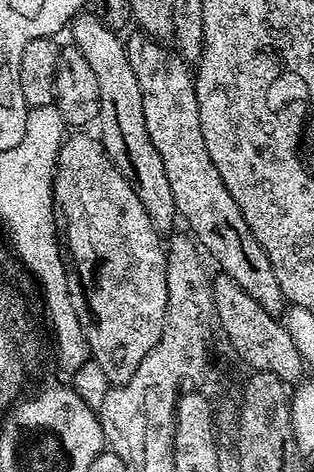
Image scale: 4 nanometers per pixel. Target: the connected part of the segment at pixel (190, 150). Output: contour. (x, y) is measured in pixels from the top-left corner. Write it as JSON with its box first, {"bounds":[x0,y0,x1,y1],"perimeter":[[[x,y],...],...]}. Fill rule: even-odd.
{"bounds":[126,31,286,314],"perimeter":[[[143,31],[135,32],[126,37],[130,67],[134,67],[134,75],[138,75],[146,131],[150,131],[158,155],[162,155],[162,167],[166,167],[166,179],[174,194],[179,220],[188,224],[187,232],[195,238],[199,248],[220,264],[219,272],[223,276],[234,279],[234,283],[267,313],[283,314],[286,302],[282,287],[278,287],[278,275],[274,275],[266,251],[258,239],[254,239],[250,227],[246,227],[246,219],[242,219],[234,195],[226,191],[222,175],[218,175],[218,167],[214,167],[210,151],[206,151],[206,139],[202,139],[202,123],[198,119],[196,82],[189,62],[175,48]]]}

